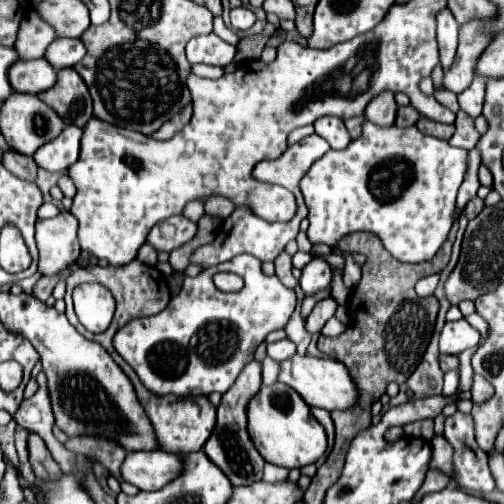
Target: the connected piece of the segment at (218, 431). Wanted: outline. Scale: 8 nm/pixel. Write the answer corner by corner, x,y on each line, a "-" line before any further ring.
252,360
252,362
248,362
244,366
244,370
236,378
236,382
222,396
222,402
218,406
216,428
214,428
212,436
208,438
208,442
204,444
204,452
228,476
232,486
252,484
252,482
262,480
264,458
254,448
254,444
252,444
252,440
248,436
248,430
246,430
246,404
260,390
260,384
262,384
262,366
260,366
258,360

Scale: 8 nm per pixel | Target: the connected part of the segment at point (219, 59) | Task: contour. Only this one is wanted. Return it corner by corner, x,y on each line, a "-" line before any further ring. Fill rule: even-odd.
216,34
192,38
186,46
186,56
190,64
212,64
226,66
236,56
236,46
220,40

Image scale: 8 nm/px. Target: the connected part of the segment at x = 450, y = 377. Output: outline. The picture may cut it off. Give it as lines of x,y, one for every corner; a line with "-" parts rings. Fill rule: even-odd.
450,370
446,372
444,376
444,396
454,396
456,392
456,386
458,386
458,370

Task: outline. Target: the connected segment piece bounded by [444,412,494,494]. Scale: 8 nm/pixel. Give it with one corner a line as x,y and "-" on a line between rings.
456,412
445,420
444,436
454,448
454,470
456,486
488,494
494,490
494,478
488,468
486,452
480,450
474,438
472,416

